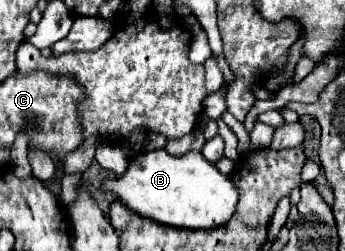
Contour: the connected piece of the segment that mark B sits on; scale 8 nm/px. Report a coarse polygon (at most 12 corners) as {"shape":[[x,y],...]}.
{"shape":[[193,150],[145,152],[103,190],[143,218],[225,226],[233,178]]}

